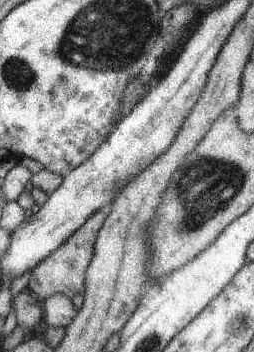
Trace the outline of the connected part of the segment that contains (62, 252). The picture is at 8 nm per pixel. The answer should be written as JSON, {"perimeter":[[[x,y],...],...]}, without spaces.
{"perimeter":[[[113,200],[104,208],[96,211],[87,221],[73,232],[73,235],[63,242],[55,251],[44,257],[37,267],[33,268],[33,273],[29,279],[28,288],[36,293],[38,298],[45,299],[54,293],[62,293],[73,299],[76,295],[84,295],[86,269],[90,264],[94,254],[94,245],[107,214],[111,211]]]}

